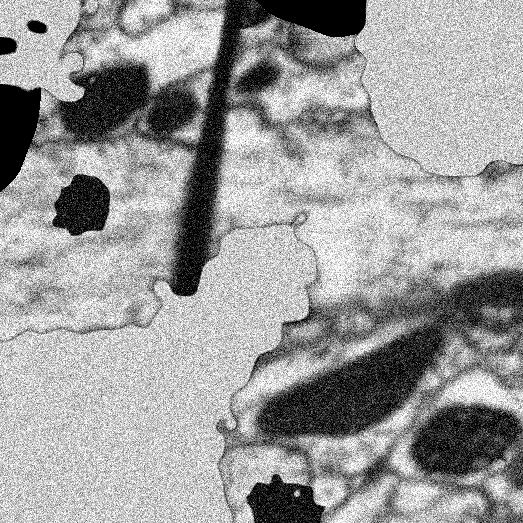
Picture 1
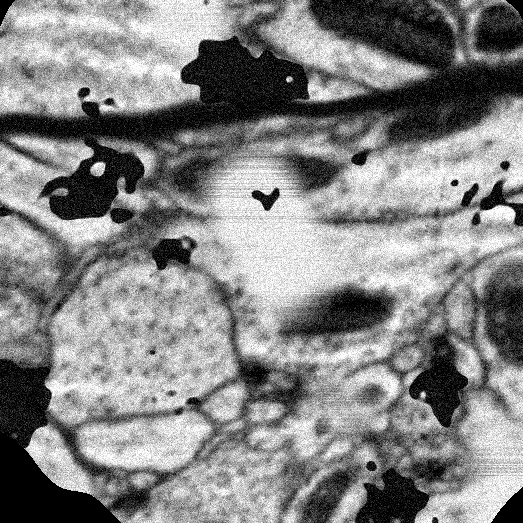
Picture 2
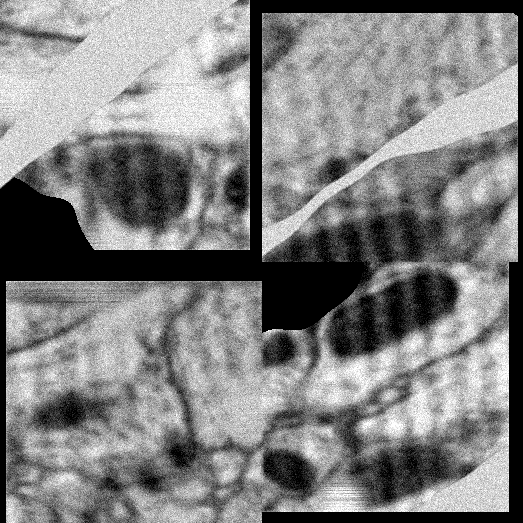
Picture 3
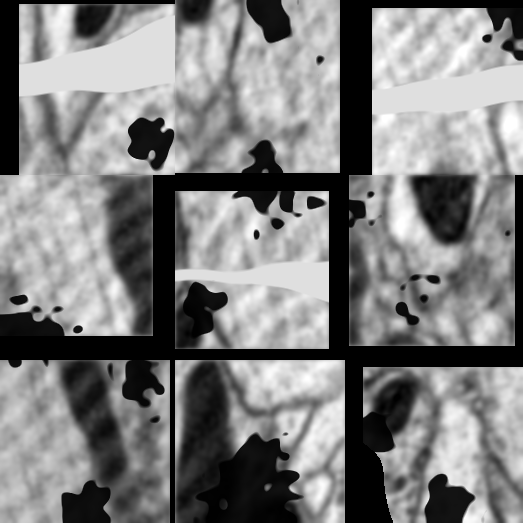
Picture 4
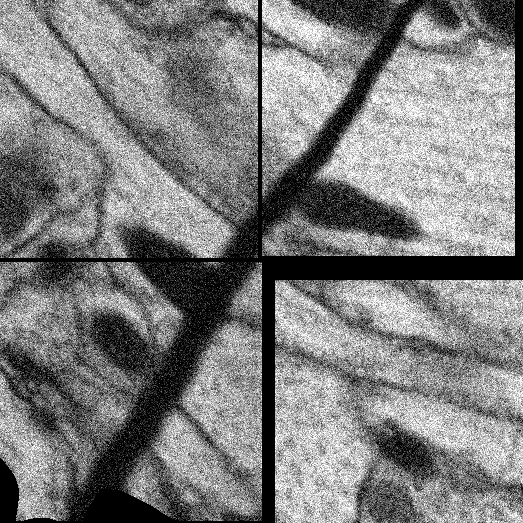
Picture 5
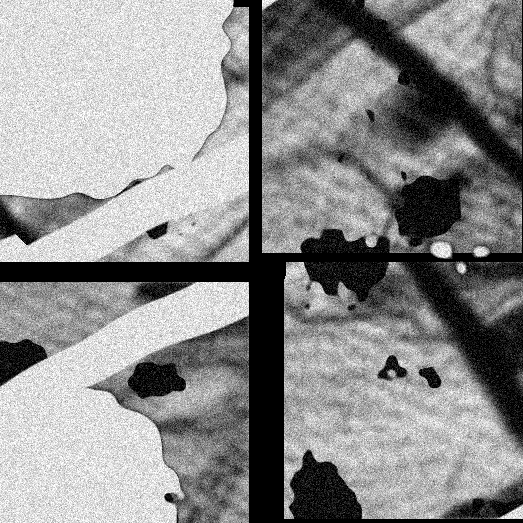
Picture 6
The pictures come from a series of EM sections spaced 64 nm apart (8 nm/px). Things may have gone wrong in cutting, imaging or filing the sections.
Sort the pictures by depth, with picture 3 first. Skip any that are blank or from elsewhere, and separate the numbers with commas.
3, 2, 6, 5, 1, 4

